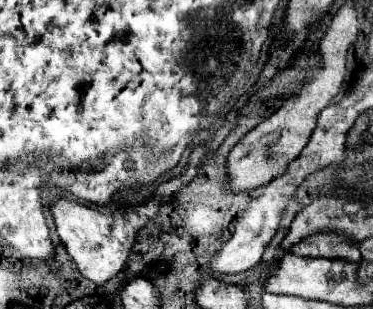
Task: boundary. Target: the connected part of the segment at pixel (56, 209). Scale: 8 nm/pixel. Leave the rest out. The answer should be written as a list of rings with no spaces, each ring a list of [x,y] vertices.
[[[193,164],[189,166],[189,170],[179,176],[179,178],[173,178],[173,180],[167,180],[165,184],[159,184],[157,190],[149,196],[149,200],[143,204],[143,206],[125,206],[123,212],[121,208],[115,210],[113,214],[105,214],[105,212],[99,212],[97,208],[93,206],[87,206],[87,204],[81,204],[81,202],[73,202],[69,200],[67,196],[53,196],[51,198],[51,204],[49,204],[49,210],[53,214],[53,220],[55,220],[55,226],[57,226],[57,234],[67,250],[67,254],[75,260],[77,268],[81,270],[81,274],[95,282],[95,284],[105,284],[107,280],[111,280],[125,264],[127,260],[127,254],[135,242],[135,232],[149,220],[155,216],[157,208],[151,206],[155,200],[159,200],[157,196],[167,196],[171,194],[173,190],[179,190],[183,184],[187,184],[189,180],[195,178],[199,170],[199,164]]]

